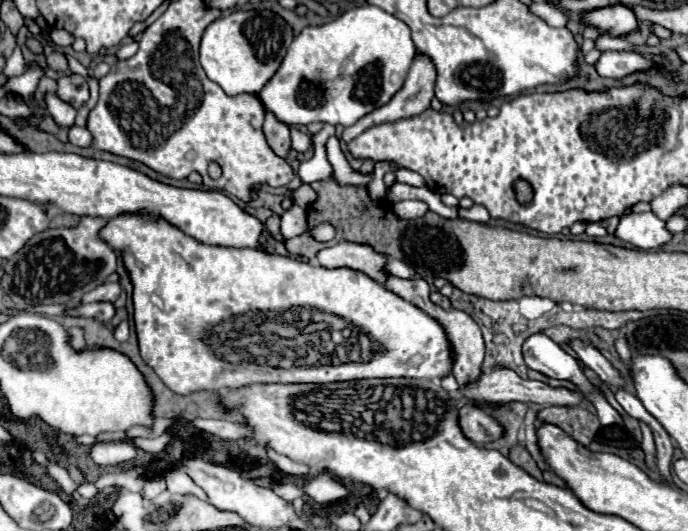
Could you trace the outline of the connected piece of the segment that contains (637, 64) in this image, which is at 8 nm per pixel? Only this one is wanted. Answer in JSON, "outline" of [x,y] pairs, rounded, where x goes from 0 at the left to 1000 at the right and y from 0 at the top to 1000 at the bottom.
{"outline":[[[875,98],[866,124],[866,136],[881,147],[904,147],[927,128],[945,128],[945,113],[924,98]]]}

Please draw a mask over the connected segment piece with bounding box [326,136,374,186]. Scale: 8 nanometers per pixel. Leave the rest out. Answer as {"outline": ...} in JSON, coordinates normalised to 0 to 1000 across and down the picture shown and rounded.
{"outline":[[[480,256],[477,267],[474,267],[474,294],[483,309],[483,320],[485,320],[485,335],[491,347],[497,350],[535,350],[544,335],[541,324],[529,328],[529,324],[520,324],[509,313],[509,305],[503,301],[497,279],[494,279],[494,264],[488,256]]]}

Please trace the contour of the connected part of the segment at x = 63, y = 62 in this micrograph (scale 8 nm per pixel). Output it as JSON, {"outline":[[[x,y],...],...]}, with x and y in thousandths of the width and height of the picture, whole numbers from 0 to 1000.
{"outline":[[[76,98],[67,113],[70,113],[70,124],[73,124],[76,132],[81,132],[81,136],[96,136],[96,132],[99,132],[99,113],[96,113],[93,102],[87,102],[87,98]]]}

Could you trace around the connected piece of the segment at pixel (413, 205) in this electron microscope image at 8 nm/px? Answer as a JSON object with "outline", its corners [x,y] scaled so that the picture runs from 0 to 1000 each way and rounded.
{"outline":[[[578,380],[578,384],[573,384],[576,407],[590,411],[590,414],[610,411],[613,403],[619,403],[619,395],[622,395],[622,388],[616,380]]]}

